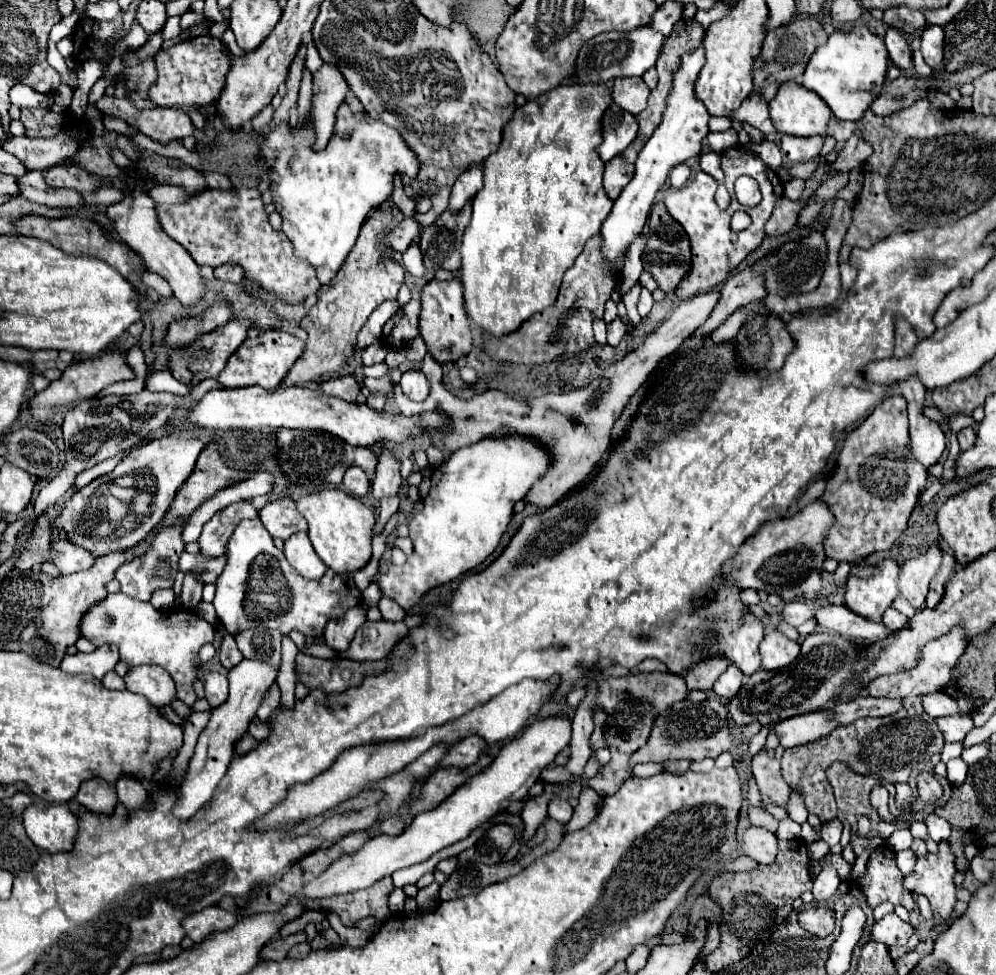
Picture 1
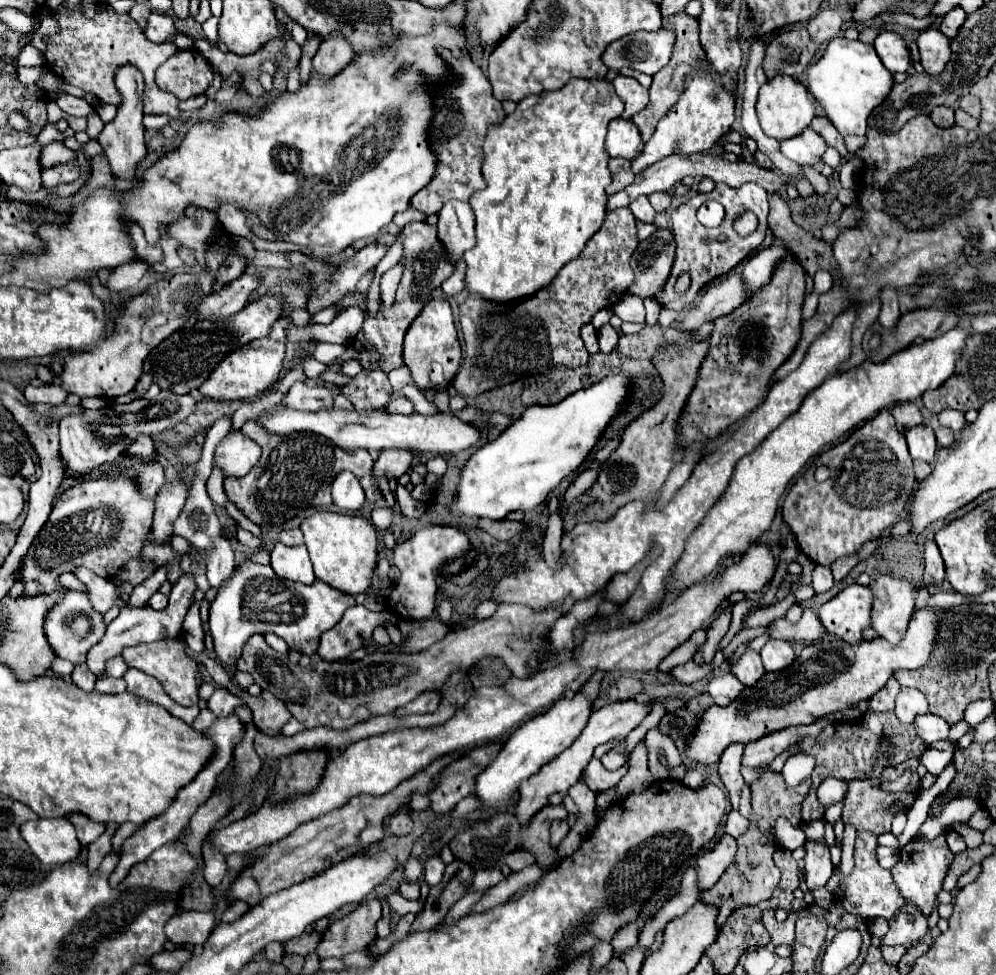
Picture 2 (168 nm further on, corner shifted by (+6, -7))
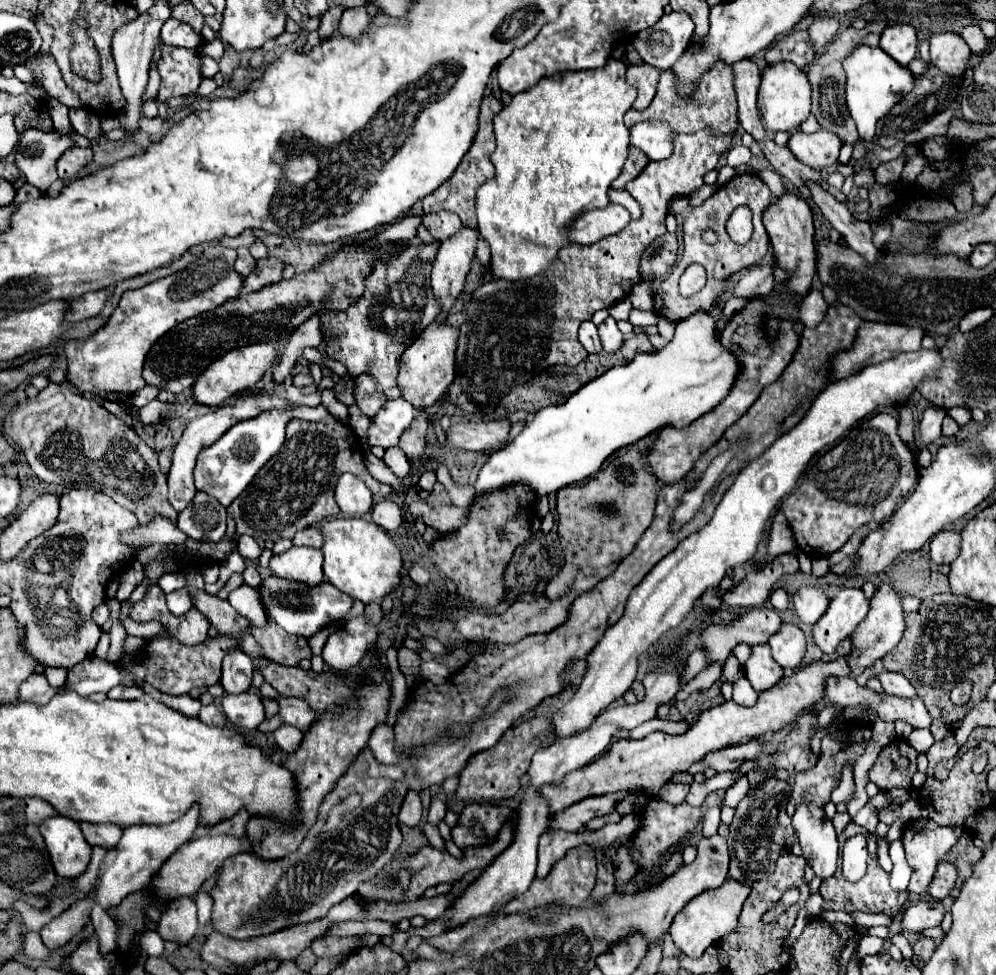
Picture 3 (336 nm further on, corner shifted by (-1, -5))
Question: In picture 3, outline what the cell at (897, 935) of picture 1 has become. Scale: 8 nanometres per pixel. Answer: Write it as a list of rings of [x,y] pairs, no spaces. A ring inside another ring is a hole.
[[[921,900],[921,902],[917,902],[917,904],[913,904],[911,908],[905,910],[901,928],[907,934],[917,934],[917,932],[921,932],[925,928],[939,926],[943,916],[945,916],[945,908],[943,908],[941,902]]]

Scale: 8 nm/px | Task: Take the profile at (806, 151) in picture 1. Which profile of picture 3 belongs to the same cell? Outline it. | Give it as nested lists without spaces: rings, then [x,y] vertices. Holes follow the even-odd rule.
[[[817,130],[813,134],[795,132],[789,138],[789,150],[795,158],[811,168],[825,168],[837,162],[841,140],[833,132]]]

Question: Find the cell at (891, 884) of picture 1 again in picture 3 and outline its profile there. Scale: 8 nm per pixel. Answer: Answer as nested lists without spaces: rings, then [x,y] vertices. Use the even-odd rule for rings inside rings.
[[[849,822],[845,826],[845,830],[839,834],[839,838],[847,838],[853,834],[865,834],[867,838],[867,848],[869,848],[869,860],[867,860],[867,874],[859,880],[859,882],[847,882],[841,872],[835,872],[833,876],[825,878],[821,882],[821,896],[825,900],[823,910],[843,910],[843,912],[889,912],[891,916],[897,916],[903,902],[907,900],[907,892],[905,894],[897,894],[891,886],[889,886],[889,874],[879,866],[877,860],[877,838],[873,834],[869,834],[869,830]]]

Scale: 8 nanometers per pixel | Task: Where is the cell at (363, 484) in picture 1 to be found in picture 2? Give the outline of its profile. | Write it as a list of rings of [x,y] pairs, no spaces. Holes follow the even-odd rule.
[[[340,472],[332,482],[332,498],[340,510],[358,510],[364,504],[364,490],[352,472]]]

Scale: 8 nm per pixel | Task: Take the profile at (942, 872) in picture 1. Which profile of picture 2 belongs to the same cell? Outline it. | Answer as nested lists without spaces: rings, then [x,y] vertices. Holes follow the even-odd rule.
[[[916,836],[898,852],[898,856],[900,856],[900,862],[892,868],[892,876],[900,890],[900,896],[912,902],[924,916],[930,916],[930,912],[936,908],[936,898],[938,898],[938,892],[942,890],[942,882],[954,860],[954,854],[950,852],[944,836],[938,836],[930,842]]]

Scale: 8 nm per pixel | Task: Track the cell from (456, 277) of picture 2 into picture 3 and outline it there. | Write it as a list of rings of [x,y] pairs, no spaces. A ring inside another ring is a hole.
[[[479,238],[479,242],[477,242],[476,259],[482,266],[487,266],[490,263],[490,258],[489,244],[487,244],[483,238]]]

